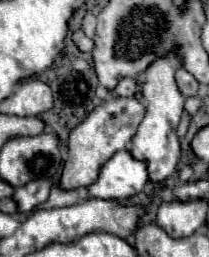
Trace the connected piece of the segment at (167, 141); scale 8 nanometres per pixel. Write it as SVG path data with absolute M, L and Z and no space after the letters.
M170 49L162 57L154 59L150 67L144 71L142 95L146 99L146 115L138 127L138 133L132 139L130 151L136 159L148 163L150 179L154 179L156 183L164 183L172 173L176 173L176 163L180 157L180 141L176 135L176 127L180 123L180 115L184 111L184 101L186 101L186 97L178 93L178 85L174 81L174 73L180 65L182 59L178 57L178 51Z

